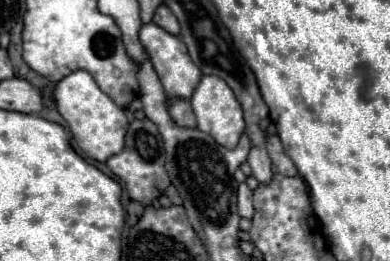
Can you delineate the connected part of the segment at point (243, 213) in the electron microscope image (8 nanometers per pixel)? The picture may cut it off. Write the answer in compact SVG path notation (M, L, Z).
M240 183L240 187L238 187L238 213L240 213L240 217L246 217L246 219L252 219L252 215L254 215L252 191L248 189L246 183Z

